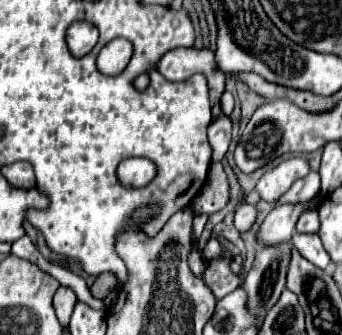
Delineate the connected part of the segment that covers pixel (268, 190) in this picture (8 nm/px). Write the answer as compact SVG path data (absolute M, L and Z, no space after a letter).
M291 157L281 161L277 167L269 169L257 183L257 191L261 195L261 199L265 199L267 203L275 203L291 185L293 181L305 177L309 173L309 165L305 159L301 157Z

